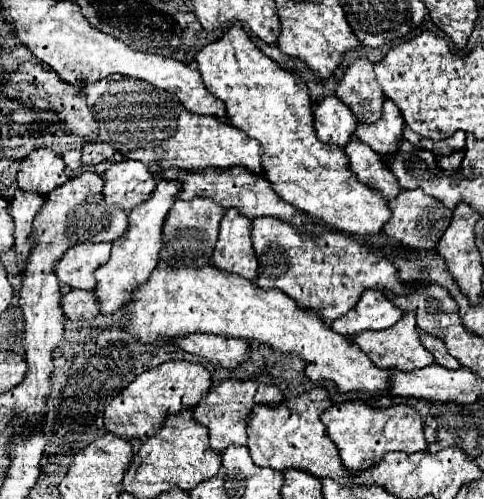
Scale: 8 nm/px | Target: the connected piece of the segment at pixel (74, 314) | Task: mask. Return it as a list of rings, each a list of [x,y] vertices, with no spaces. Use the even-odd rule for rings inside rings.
[[[73,289],[61,299],[63,313],[71,321],[89,321],[99,315],[99,299],[93,295],[93,291],[81,291]]]

